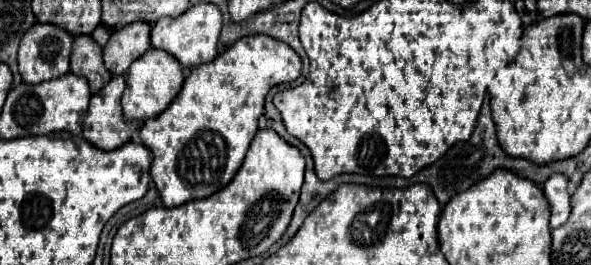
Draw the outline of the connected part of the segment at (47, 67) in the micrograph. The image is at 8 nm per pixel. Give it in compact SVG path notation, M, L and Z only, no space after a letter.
M35 24L19 44L19 74L25 84L41 84L69 72L73 38L53 24Z

